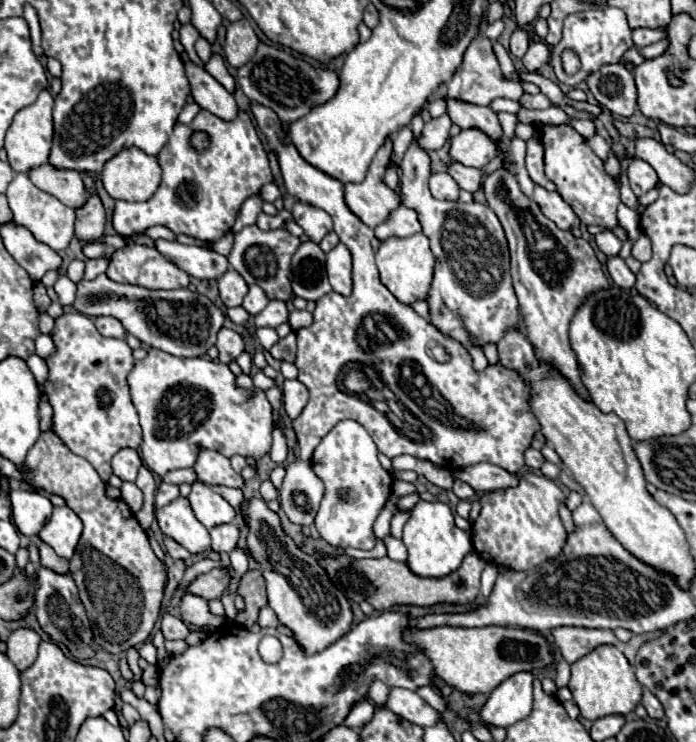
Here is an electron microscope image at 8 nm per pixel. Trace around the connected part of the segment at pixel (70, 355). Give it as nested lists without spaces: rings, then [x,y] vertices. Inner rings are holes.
[[[79,312],[59,316],[51,338],[57,352],[47,358],[49,378],[45,382],[45,392],[55,412],[53,432],[71,452],[89,460],[107,482],[113,474],[111,458],[121,448],[139,448],[141,444],[139,418],[127,386],[127,374],[135,364],[133,350],[125,340],[101,336],[93,320]]]

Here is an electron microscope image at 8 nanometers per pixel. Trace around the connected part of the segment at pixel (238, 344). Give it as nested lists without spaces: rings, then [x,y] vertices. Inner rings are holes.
[[[221,328],[217,336],[217,348],[219,348],[219,360],[223,364],[229,364],[243,352],[243,338],[231,328]]]

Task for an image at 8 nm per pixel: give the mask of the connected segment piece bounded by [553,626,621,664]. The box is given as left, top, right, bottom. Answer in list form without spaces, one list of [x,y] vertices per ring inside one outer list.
[[[561,626],[553,630],[553,642],[561,656],[573,664],[597,646],[613,644],[621,646],[611,630],[589,630],[589,628],[575,628],[575,626]]]

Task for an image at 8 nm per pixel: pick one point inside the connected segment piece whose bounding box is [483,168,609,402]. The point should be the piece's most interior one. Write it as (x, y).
(553, 272)

